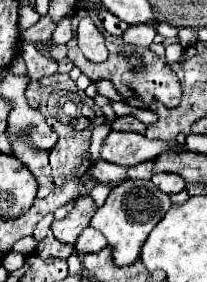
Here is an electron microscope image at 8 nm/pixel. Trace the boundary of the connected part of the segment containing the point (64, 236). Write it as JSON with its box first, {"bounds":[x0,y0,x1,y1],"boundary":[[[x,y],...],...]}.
{"bounds":[52,195,96,245],"boundary":[[[88,195],[78,197],[74,209],[62,221],[54,221],[52,223],[54,237],[58,241],[62,241],[62,243],[74,245],[78,235],[80,235],[80,231],[90,225],[90,219],[92,219],[94,211],[96,211],[96,205],[94,205],[92,197],[88,197]]]}

